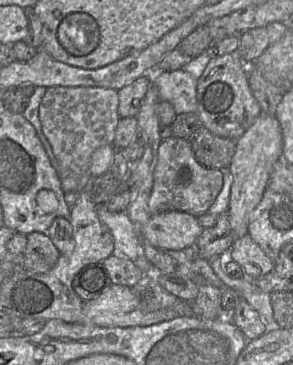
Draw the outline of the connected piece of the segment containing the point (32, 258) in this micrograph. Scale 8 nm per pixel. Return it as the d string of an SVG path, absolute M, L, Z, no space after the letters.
M46 232L29 233L22 269L37 274L46 273L54 267L60 254Z

